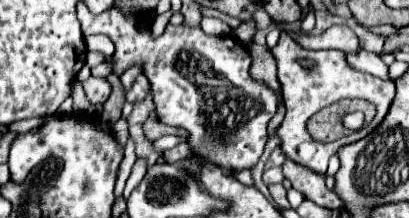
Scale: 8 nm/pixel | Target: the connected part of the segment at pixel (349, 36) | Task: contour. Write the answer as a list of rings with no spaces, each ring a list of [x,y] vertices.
[[[332,25],[322,35],[296,35],[290,33],[302,47],[306,49],[342,49],[344,53],[360,53],[362,45],[358,43],[358,37],[352,29],[346,25]]]

